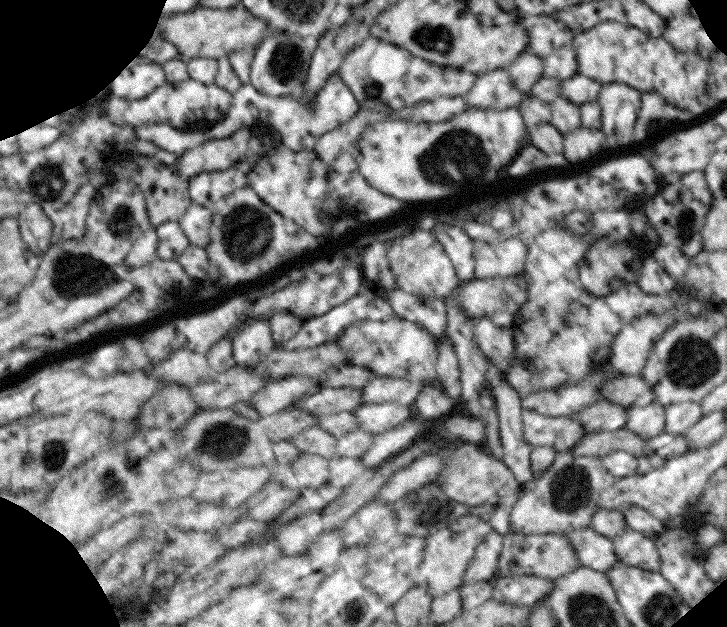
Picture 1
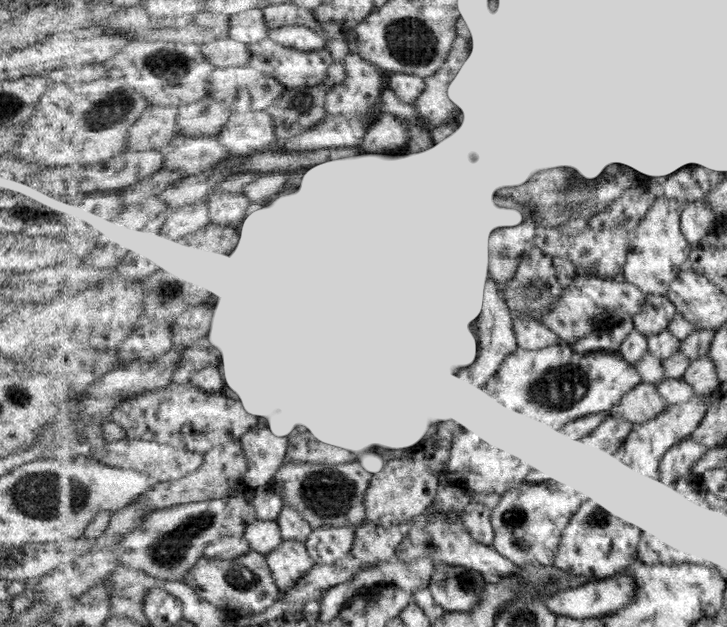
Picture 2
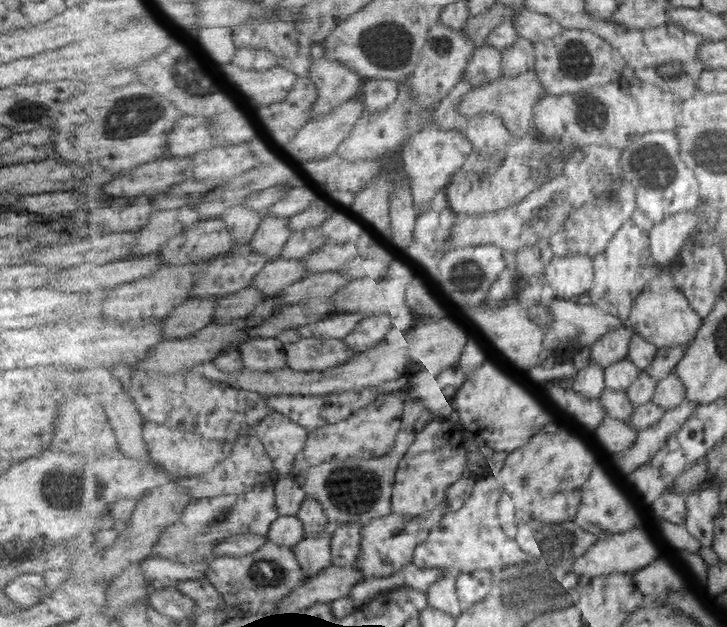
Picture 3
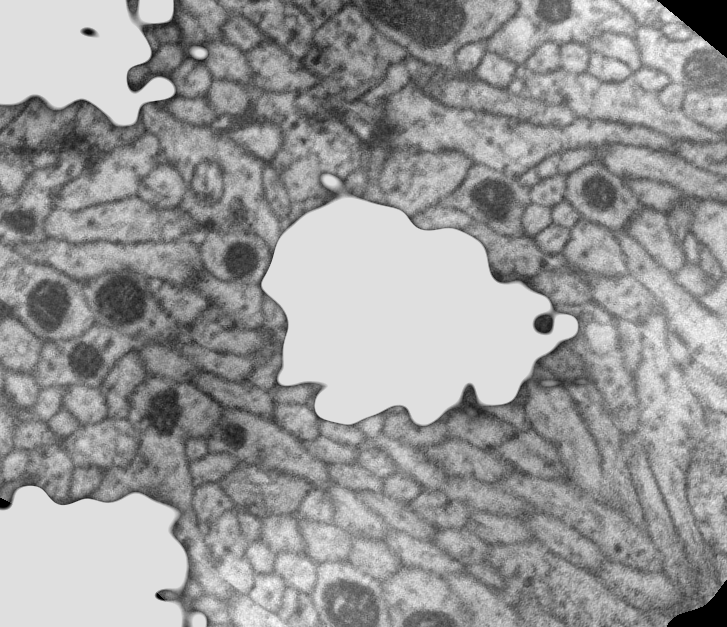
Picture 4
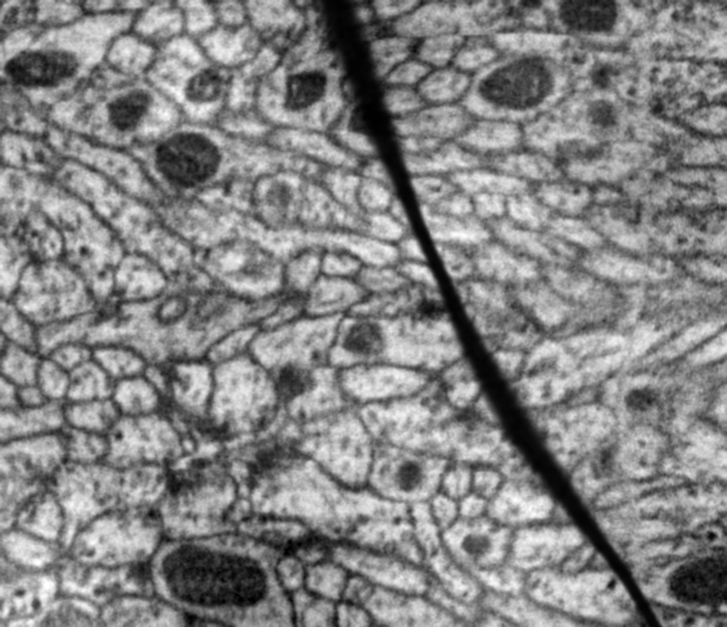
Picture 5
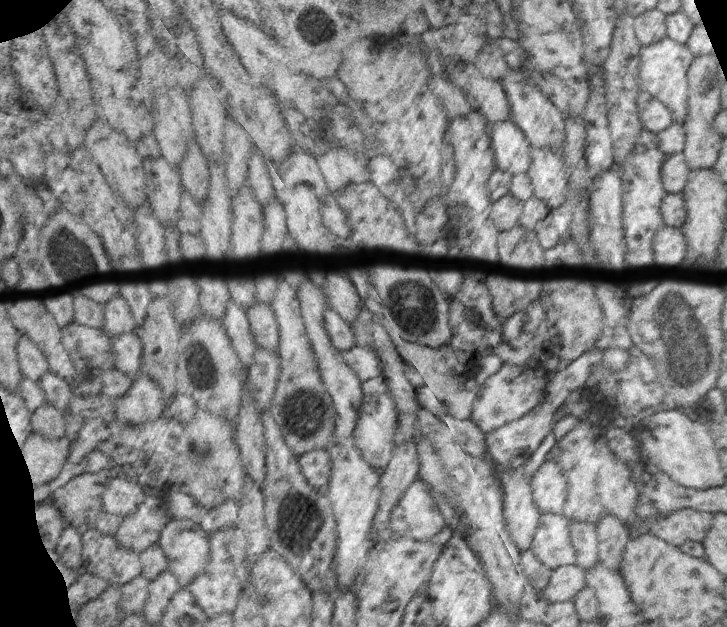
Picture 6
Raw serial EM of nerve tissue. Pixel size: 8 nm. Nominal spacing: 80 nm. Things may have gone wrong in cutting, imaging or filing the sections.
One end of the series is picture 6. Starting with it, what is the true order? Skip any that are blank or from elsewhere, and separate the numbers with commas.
6, 5, 4, 3, 2, 1

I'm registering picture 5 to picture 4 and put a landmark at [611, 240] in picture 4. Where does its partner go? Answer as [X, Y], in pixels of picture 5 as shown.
[526, 518]

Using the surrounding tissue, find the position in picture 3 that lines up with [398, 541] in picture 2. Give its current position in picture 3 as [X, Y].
[421, 541]

